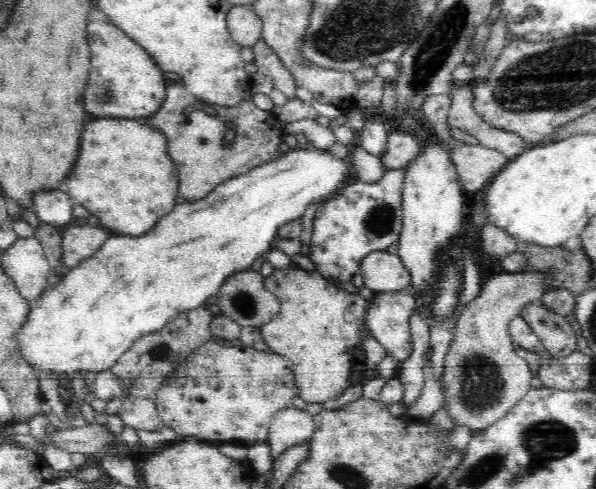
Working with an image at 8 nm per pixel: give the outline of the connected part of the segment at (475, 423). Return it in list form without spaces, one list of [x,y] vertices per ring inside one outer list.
[[[544,272],[496,274],[481,285],[479,294],[465,305],[445,358],[444,409],[458,426],[470,428],[473,435],[504,418],[528,393],[534,374],[513,347],[509,323],[520,316],[520,309],[540,300],[548,292]]]

